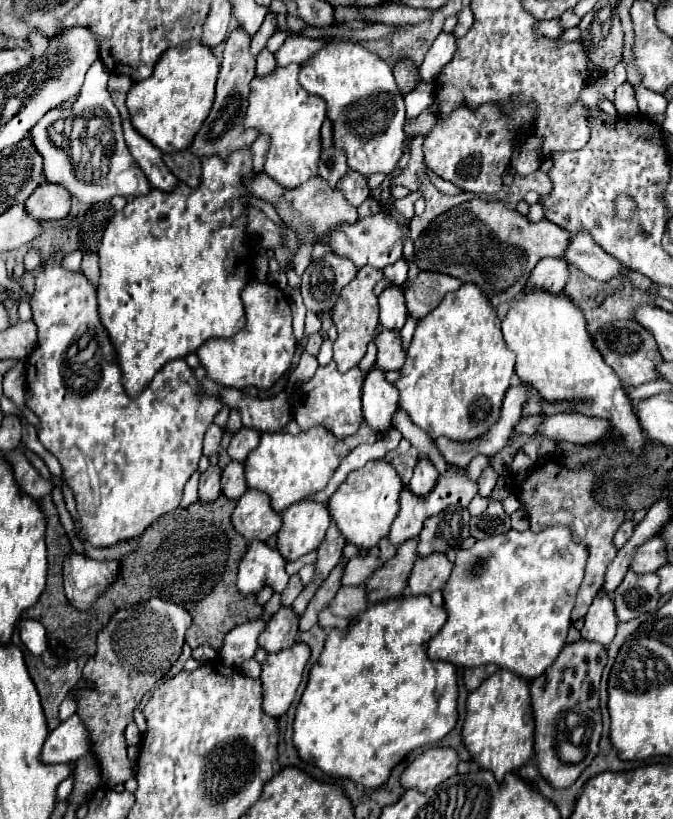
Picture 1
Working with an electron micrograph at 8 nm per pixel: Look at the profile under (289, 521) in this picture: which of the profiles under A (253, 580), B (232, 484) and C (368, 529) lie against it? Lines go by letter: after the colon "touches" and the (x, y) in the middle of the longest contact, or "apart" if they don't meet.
A: touches (281, 555)
B: apart
C: touches (328, 512)

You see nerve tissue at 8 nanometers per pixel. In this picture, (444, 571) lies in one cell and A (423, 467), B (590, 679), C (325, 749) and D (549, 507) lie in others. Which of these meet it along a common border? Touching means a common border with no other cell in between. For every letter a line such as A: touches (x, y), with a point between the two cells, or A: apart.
A: apart
B: apart
C: touches (418, 595)
D: apart

